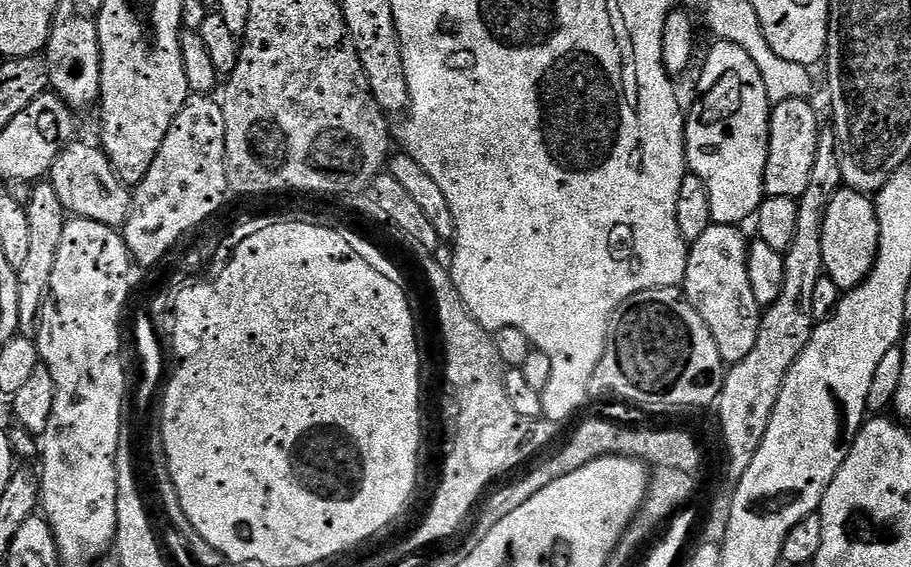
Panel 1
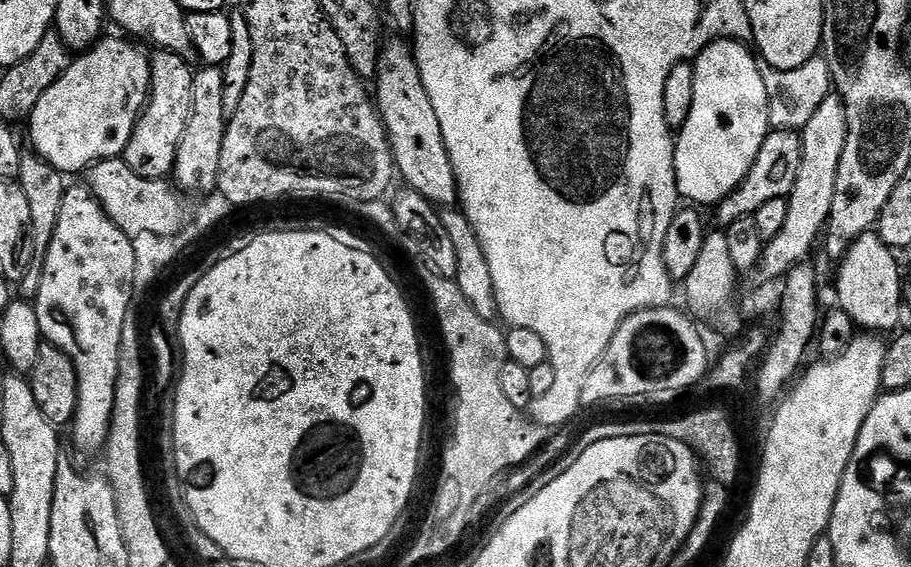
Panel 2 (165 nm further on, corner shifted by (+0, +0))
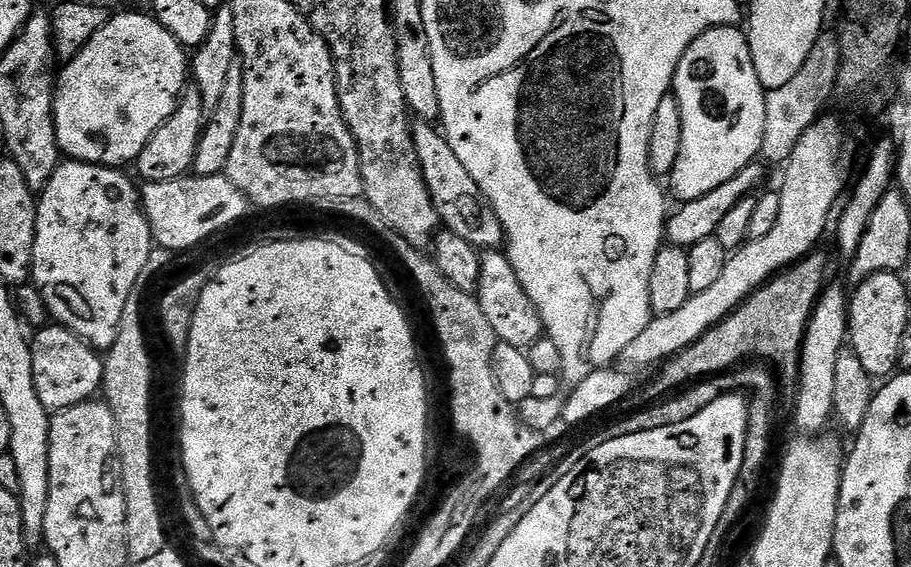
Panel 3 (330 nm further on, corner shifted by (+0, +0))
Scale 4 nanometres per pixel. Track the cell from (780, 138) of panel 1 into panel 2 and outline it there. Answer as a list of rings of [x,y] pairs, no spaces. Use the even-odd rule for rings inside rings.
[[[787,128],[769,131],[766,142],[762,142],[762,150],[758,150],[758,158],[754,166],[746,174],[746,178],[736,191],[715,205],[717,225],[727,226],[738,222],[738,218],[755,216],[758,206],[770,202],[773,198],[789,196],[794,190],[794,182],[798,182],[798,166],[802,166],[801,133]]]

